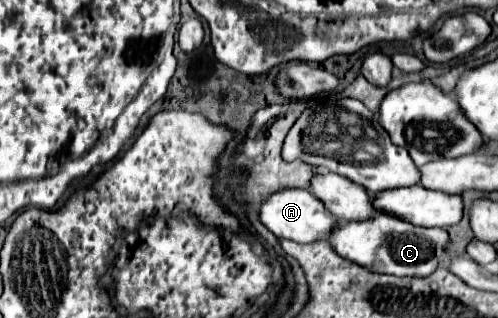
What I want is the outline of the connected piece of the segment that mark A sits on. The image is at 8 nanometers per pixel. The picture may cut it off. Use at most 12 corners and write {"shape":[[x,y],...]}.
{"shape":[[303,188],[273,192],[259,220],[277,238],[323,240],[337,222]]}

